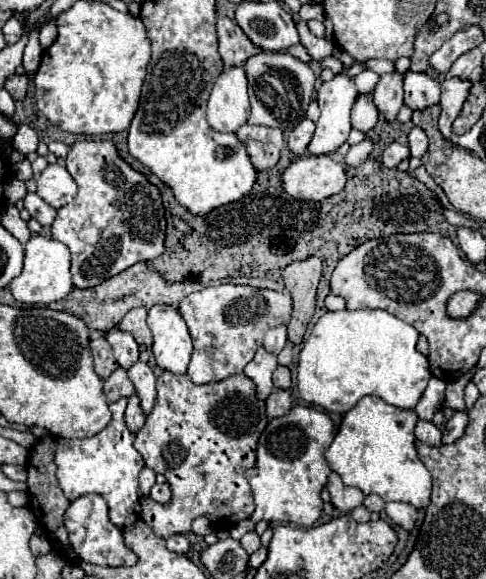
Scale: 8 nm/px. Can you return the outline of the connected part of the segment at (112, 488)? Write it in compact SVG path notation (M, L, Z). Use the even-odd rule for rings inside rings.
M122 397L110 405L112 421L94 437L88 439L58 439L56 449L56 467L58 483L64 495L74 501L78 497L96 493L104 497L110 509L110 521L124 529L140 519L140 499L138 499L138 473L144 467L142 455L134 449L134 433L126 427L124 411L128 399Z

